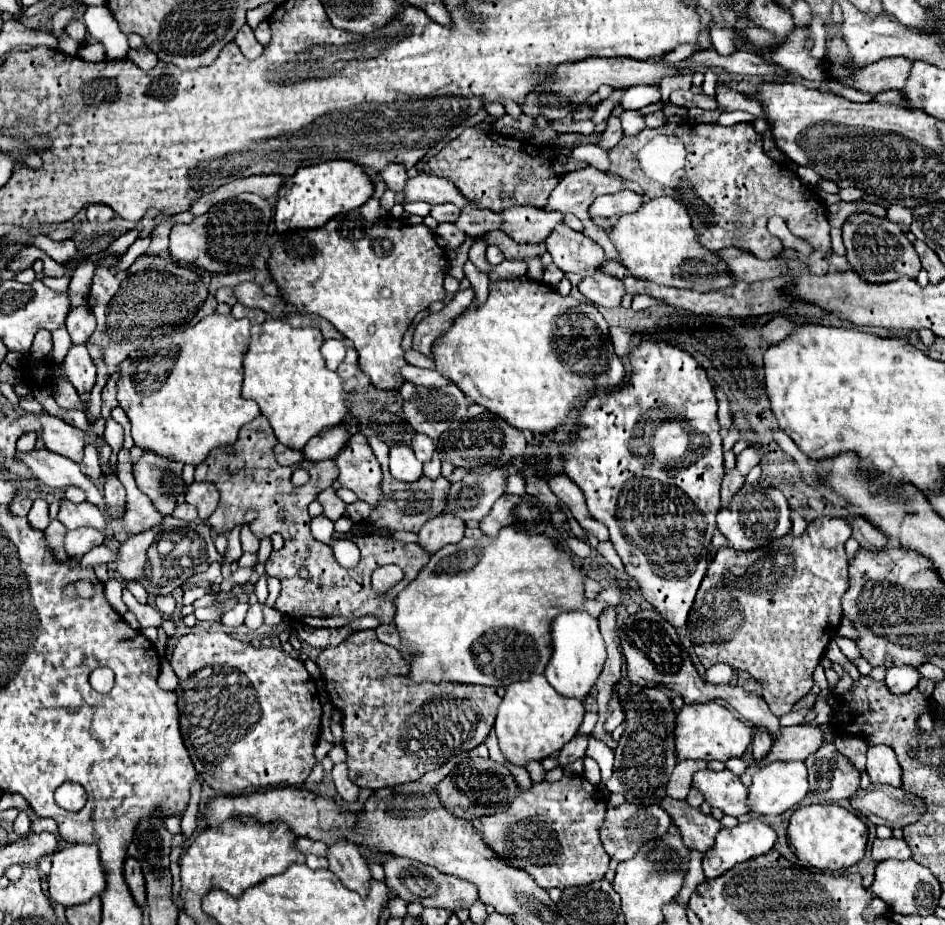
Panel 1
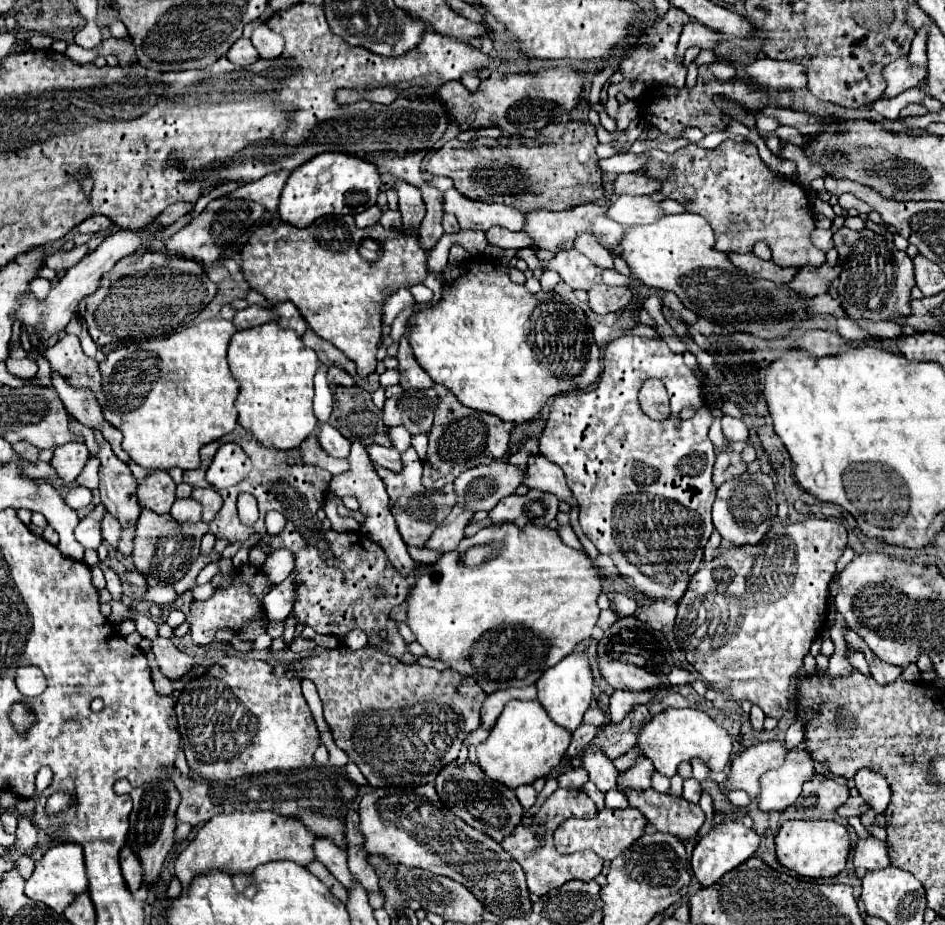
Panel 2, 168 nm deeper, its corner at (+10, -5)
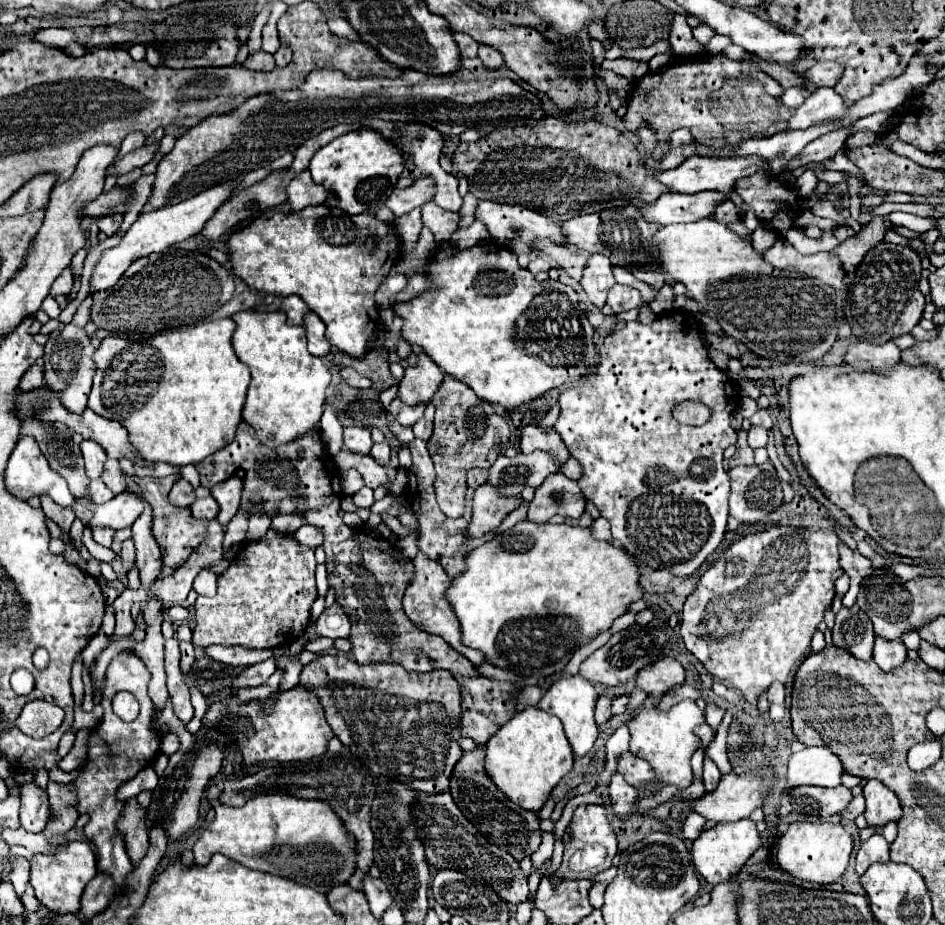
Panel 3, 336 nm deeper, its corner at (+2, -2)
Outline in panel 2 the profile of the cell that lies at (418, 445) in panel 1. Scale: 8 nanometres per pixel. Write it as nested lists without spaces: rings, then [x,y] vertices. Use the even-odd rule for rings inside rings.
[[[391,427],[389,435],[393,441],[393,447],[397,447],[401,453],[411,447],[411,435],[409,435],[409,431],[405,431],[405,427]]]

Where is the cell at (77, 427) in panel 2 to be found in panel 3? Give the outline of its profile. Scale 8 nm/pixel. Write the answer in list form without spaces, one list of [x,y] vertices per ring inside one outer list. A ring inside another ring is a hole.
[[[121,458],[121,468],[125,474],[129,474],[141,488],[143,492],[143,498],[149,502],[151,510],[153,510],[153,538],[157,540],[161,552],[163,552],[163,564],[165,566],[171,566],[171,568],[177,568],[181,566],[189,554],[197,548],[197,544],[201,544],[201,540],[205,538],[205,532],[207,532],[207,522],[205,520],[195,520],[191,516],[191,510],[189,508],[179,508],[179,506],[173,506],[169,500],[167,500],[167,494],[169,494],[169,488],[173,486],[173,482],[177,480],[177,476],[167,476],[167,478],[139,478],[133,470],[133,466]]]

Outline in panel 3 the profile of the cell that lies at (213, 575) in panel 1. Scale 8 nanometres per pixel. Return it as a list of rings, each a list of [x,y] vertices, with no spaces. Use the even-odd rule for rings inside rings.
[[[239,470],[237,474],[233,474],[231,478],[227,478],[225,482],[217,484],[211,488],[211,496],[217,498],[219,502],[219,516],[217,520],[221,524],[227,524],[239,510],[241,506],[241,488],[243,488],[243,472]]]

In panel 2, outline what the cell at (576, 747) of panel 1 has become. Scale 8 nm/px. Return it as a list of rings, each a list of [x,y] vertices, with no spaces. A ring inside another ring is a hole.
[[[583,723],[583,725],[577,727],[577,731],[573,733],[573,739],[571,739],[571,745],[569,745],[569,749],[565,751],[567,767],[571,767],[571,761],[579,755],[579,751],[581,751],[587,743],[591,743],[591,739],[595,737],[595,733],[597,733],[597,727],[595,727],[595,725]]]

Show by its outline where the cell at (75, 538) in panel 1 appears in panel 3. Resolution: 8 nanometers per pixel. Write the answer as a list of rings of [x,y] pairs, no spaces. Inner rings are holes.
[[[135,492],[117,494],[113,500],[95,508],[89,528],[95,528],[95,526],[105,526],[113,530],[127,528],[141,516],[143,508],[145,508],[143,500]]]

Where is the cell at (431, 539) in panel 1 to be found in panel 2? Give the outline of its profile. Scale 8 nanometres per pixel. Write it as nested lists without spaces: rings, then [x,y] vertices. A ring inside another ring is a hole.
[[[455,505],[451,509],[451,513],[445,517],[443,523],[437,525],[437,529],[433,531],[433,535],[427,539],[425,549],[433,549],[433,551],[453,551],[461,537],[463,537],[463,529],[469,523],[469,519],[473,517],[471,511],[465,511],[461,505]]]

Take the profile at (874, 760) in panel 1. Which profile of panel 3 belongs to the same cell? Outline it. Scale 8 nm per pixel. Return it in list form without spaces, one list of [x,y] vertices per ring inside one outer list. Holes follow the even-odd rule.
[[[867,780],[867,784],[863,786],[863,796],[867,800],[867,810],[865,810],[867,826],[879,828],[885,826],[887,822],[901,820],[903,810],[895,792],[885,788],[885,784],[881,784],[879,780]]]

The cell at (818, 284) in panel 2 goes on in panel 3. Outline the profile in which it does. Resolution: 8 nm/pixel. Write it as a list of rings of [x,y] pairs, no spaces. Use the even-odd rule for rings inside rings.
[[[875,216],[867,226],[863,226],[859,232],[855,232],[851,238],[847,238],[845,242],[841,242],[841,262],[843,268],[853,274],[855,268],[861,264],[861,258],[865,258],[865,254],[875,248],[879,242],[885,240],[885,234],[889,230],[893,230],[893,222],[887,216]]]

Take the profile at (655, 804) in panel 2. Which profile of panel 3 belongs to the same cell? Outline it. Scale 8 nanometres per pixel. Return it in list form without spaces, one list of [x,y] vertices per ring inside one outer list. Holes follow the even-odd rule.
[[[623,752],[617,758],[617,772],[621,772],[623,778],[637,790],[647,790],[647,782],[653,780],[653,768],[631,752]]]

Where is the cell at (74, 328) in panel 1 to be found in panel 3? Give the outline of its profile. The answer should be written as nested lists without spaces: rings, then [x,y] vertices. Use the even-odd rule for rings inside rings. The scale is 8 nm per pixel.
[[[73,324],[63,326],[63,330],[57,336],[51,336],[45,344],[45,384],[53,390],[59,392],[61,404],[73,412],[73,414],[83,414],[87,408],[87,398],[91,392],[91,380],[95,372],[95,364],[91,360],[95,348],[91,344],[91,338],[83,328],[77,328]]]

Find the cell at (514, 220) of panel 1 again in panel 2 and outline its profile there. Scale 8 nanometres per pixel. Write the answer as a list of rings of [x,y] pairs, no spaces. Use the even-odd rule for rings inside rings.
[[[587,203],[587,205],[579,205],[579,207],[573,207],[573,209],[567,209],[567,211],[559,211],[559,213],[543,211],[543,209],[531,211],[531,213],[525,215],[523,233],[527,233],[539,249],[555,251],[557,247],[573,247],[573,239],[575,239],[577,233],[593,231],[605,249],[615,249],[615,253],[619,253],[617,243],[621,241],[621,235],[625,233],[625,227],[621,227],[619,223],[607,219],[605,217],[605,207],[609,207],[609,205],[597,207],[593,203]]]

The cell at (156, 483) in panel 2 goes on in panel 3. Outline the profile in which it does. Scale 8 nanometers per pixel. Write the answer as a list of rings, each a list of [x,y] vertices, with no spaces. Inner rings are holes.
[[[185,478],[175,480],[175,484],[173,484],[171,492],[169,492],[169,502],[175,504],[175,506],[191,506],[195,502],[193,486]]]

